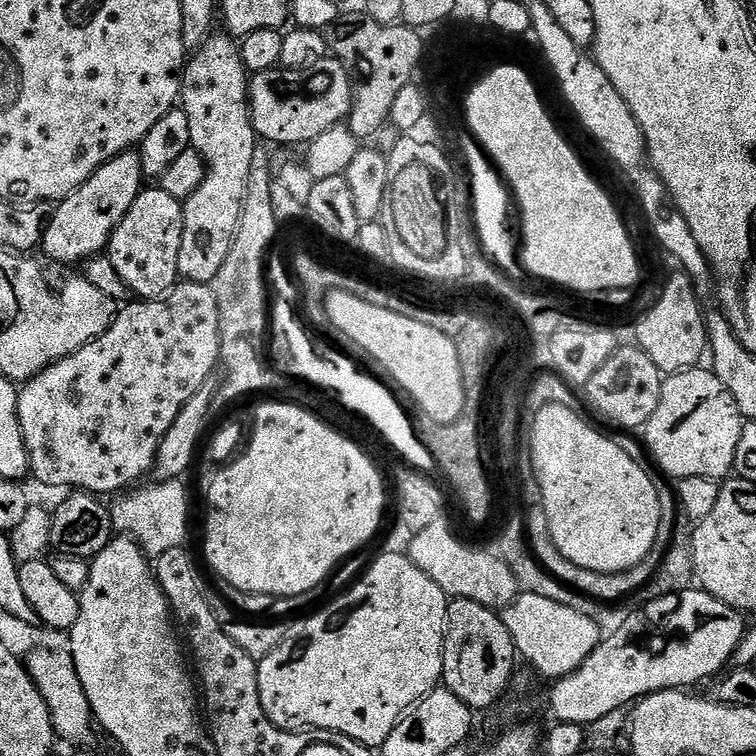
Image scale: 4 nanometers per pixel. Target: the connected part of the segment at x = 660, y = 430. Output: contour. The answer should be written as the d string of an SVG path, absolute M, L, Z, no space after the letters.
M707 367L687 368L685 372L671 373L662 386L662 394L658 402L658 410L650 418L646 426L648 432L648 448L656 455L660 468L666 475L676 480L686 478L710 478L723 481L736 467L738 442L744 433L746 421L740 415L738 402L730 398L730 390L718 382L718 378Z

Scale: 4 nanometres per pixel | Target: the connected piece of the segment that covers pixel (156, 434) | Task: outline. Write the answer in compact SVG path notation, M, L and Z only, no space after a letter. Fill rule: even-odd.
M180 282L167 296L162 296L158 300L125 303L117 311L111 326L97 340L92 340L86 346L82 346L82 350L55 361L49 368L42 370L19 389L16 413L20 419L22 438L26 442L31 475L33 477L36 475L42 483L49 484L52 488L68 488L64 490L83 490L93 494L104 494L100 492L120 494L131 489L133 485L140 482L135 482L135 480L140 480L147 472L149 475L153 471L160 443L162 438L166 438L166 430L170 430L170 426L174 426L174 418L178 418L178 414L186 406L186 402L190 402L190 398L194 398L194 394L198 394L198 390L209 383L208 375L215 370L216 364L218 368L220 363L220 315L218 314L218 302L209 285Z

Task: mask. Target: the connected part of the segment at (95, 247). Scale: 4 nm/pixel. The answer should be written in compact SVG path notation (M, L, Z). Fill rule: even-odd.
M129 150L110 158L110 162L103 164L82 187L74 190L74 194L70 194L55 205L56 212L54 208L44 230L42 249L44 248L45 254L60 264L77 264L77 266L83 265L94 256L101 255L108 247L108 239L112 236L112 232L122 222L122 218L126 218L130 206L134 206L145 184L146 173L139 151Z

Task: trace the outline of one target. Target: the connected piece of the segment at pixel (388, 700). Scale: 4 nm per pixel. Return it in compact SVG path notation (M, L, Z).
M400 550L385 551L385 556L380 556L368 568L368 573L349 590L345 596L340 596L329 608L316 612L300 629L289 631L286 642L278 646L266 658L258 664L258 694L262 702L262 710L266 710L266 718L274 726L285 728L287 732L299 732L301 730L330 730L338 734L346 734L359 744L365 744L373 750L383 749L386 738L390 738L390 730L398 726L398 722L423 696L430 694L441 683L444 675L444 633L448 630L448 605L450 597L418 566L412 561L411 556Z

